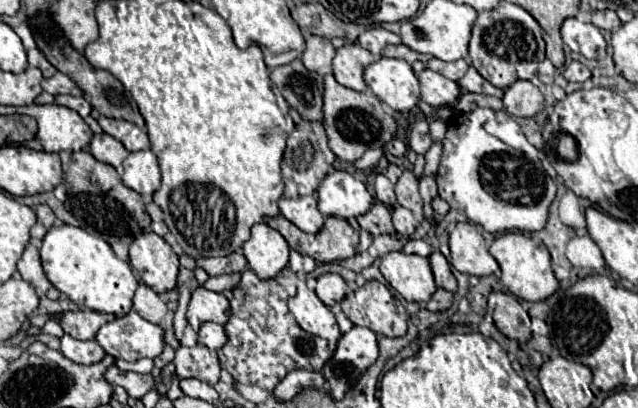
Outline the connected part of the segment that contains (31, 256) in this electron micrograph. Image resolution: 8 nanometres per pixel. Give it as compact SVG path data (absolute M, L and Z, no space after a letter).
M28 245L22 259L18 261L18 271L22 275L24 281L28 281L38 295L44 295L48 299L58 299L60 297L60 291L46 279L44 271L42 271L42 265L40 265L40 253L34 245Z

